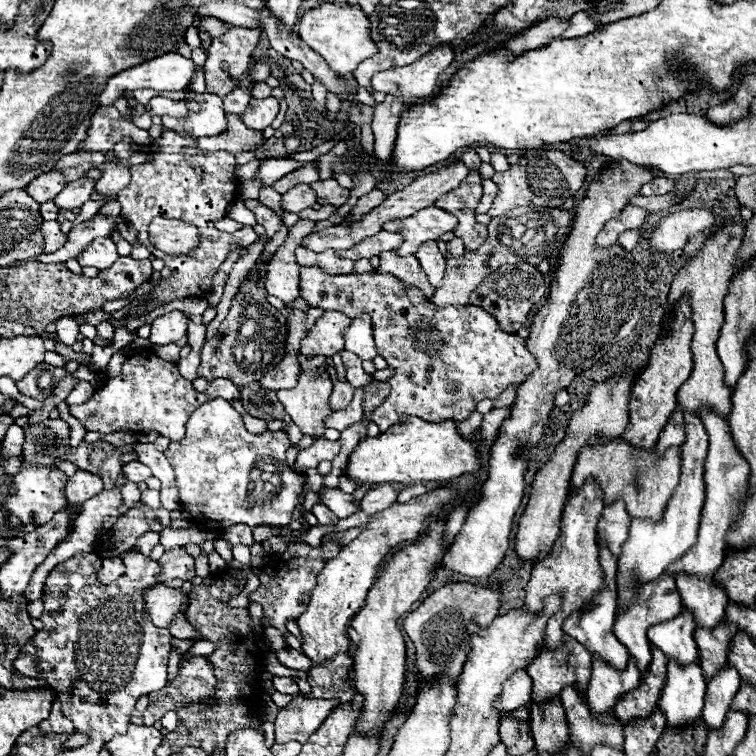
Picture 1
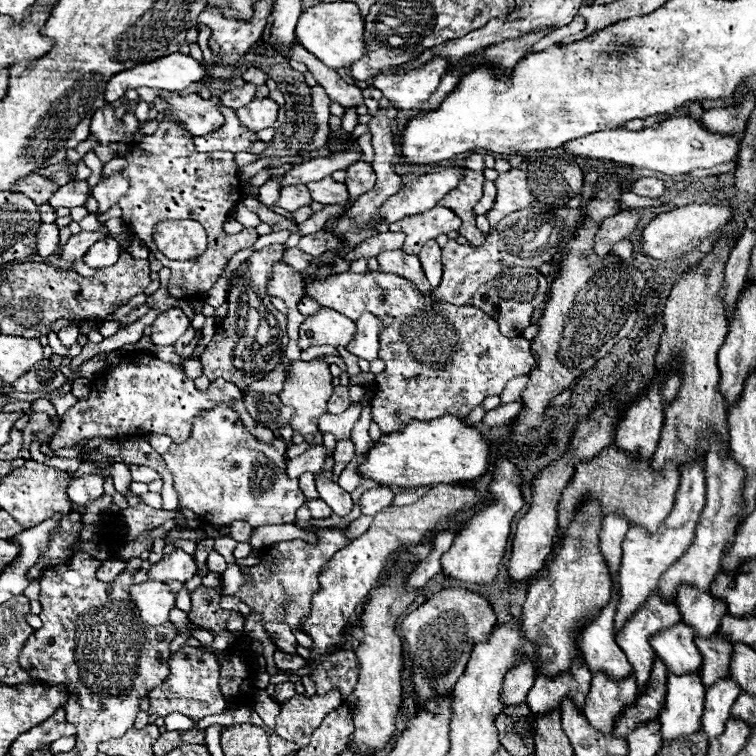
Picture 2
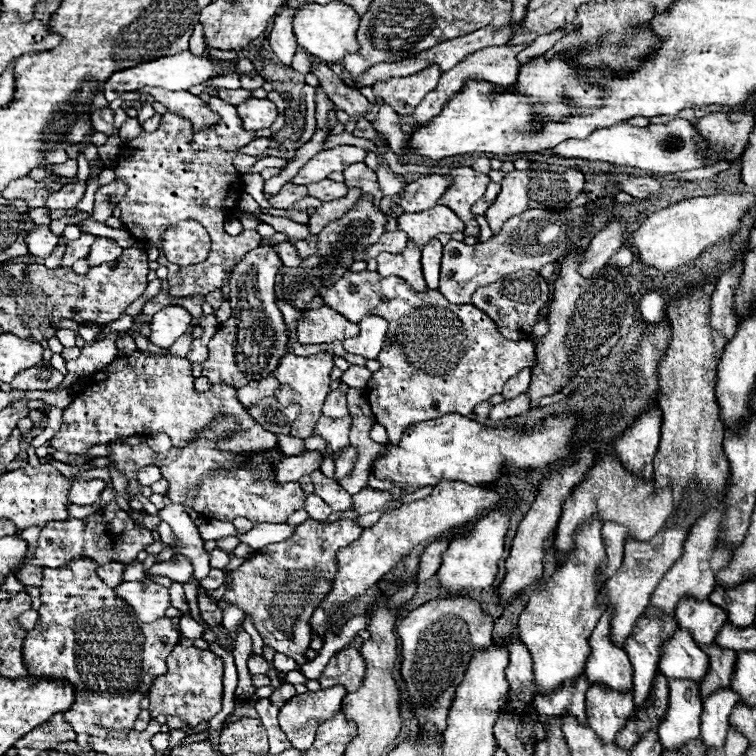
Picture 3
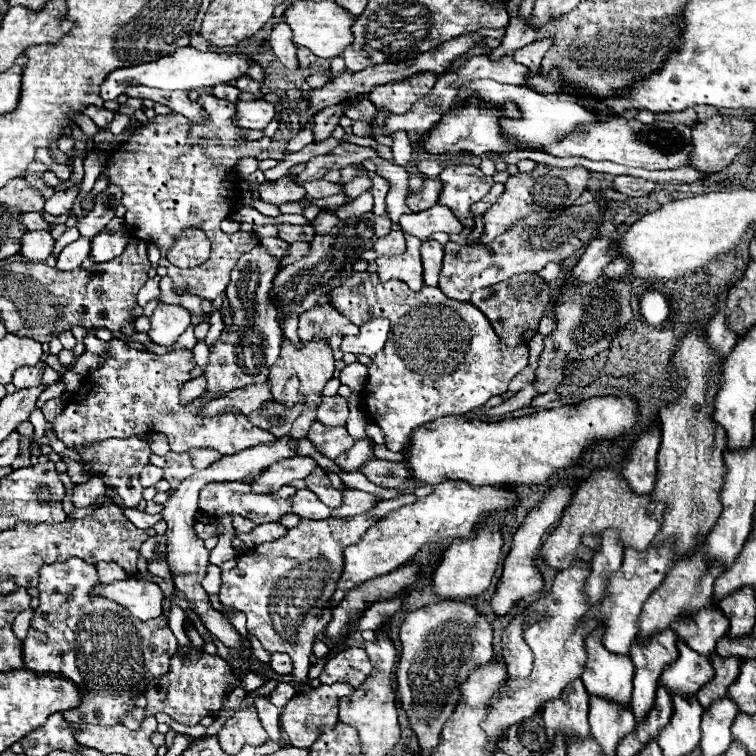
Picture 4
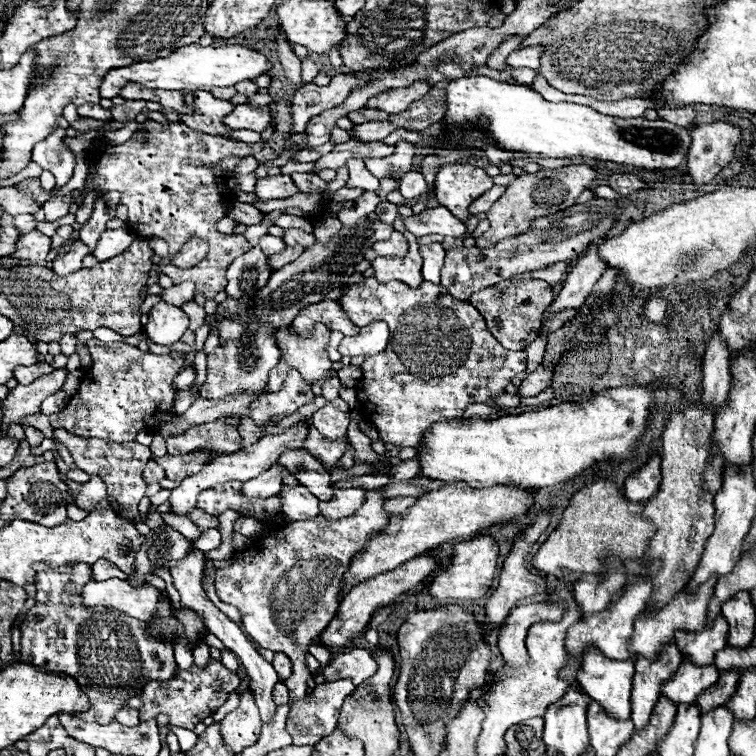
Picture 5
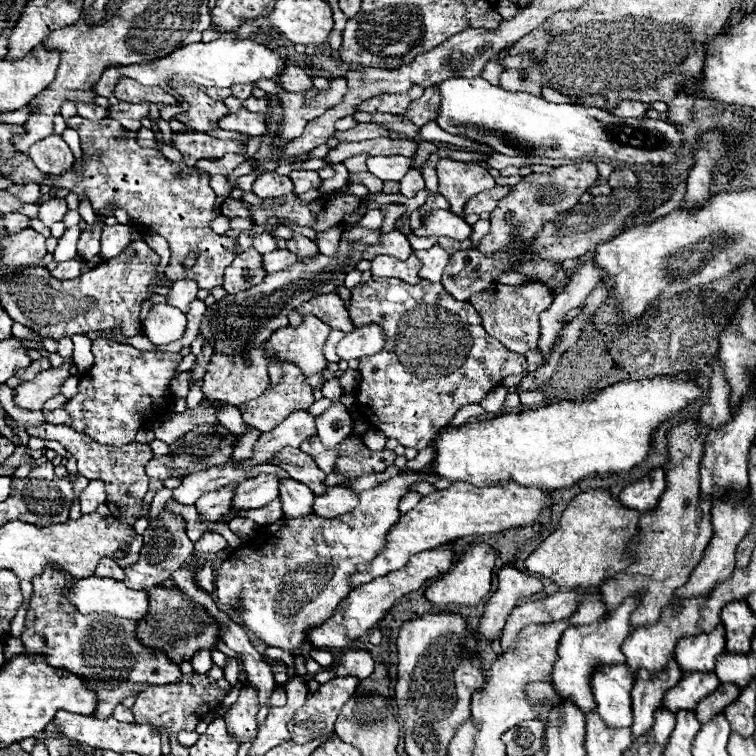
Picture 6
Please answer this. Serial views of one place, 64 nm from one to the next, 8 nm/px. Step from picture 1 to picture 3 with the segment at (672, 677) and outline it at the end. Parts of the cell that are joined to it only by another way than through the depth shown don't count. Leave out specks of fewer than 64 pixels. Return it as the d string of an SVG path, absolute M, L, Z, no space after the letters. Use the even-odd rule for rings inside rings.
M670 682L670 704L664 716L664 722L658 726L658 736L664 750L678 750L688 740L700 736L700 714L702 714L702 698L698 682Z

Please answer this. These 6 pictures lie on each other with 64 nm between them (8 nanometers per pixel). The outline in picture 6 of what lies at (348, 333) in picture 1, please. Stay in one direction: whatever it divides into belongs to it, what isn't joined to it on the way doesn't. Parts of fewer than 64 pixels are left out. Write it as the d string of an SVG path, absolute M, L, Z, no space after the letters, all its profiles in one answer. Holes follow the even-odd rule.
M368 324L362 328L356 328L354 332L346 334L338 346L336 352L342 360L352 360L352 358L364 358L378 354L380 348L384 346L384 330L378 324Z

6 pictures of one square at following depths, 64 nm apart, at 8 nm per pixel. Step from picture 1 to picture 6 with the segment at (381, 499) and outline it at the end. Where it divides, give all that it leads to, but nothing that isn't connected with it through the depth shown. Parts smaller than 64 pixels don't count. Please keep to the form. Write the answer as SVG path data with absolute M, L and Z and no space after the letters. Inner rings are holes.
M332 486L326 494L316 496L314 514L320 518L338 518L340 514L348 514L358 504L358 492L350 488Z

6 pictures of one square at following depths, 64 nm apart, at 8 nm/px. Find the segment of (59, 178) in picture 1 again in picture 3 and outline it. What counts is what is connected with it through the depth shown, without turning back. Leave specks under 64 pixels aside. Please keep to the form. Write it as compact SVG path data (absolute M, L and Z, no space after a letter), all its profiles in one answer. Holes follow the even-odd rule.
M24 176L24 178L18 178L14 182L10 182L6 186L6 190L2 192L2 196L6 200L14 200L14 198L22 198L28 202L30 208L38 208L38 206L44 206L46 204L46 198L50 196L50 192L46 190L46 186L42 184L42 180L34 180L30 176Z

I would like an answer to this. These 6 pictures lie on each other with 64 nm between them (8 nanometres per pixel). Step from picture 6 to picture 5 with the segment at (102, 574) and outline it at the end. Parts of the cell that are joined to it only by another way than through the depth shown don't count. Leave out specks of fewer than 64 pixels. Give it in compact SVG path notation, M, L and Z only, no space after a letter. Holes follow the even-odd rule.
M108 560L96 562L96 564L92 566L92 570L94 570L94 580L98 580L98 582L108 580L108 578L120 578L120 580L126 580L126 578L128 578L116 564L112 564L112 562L108 562Z

